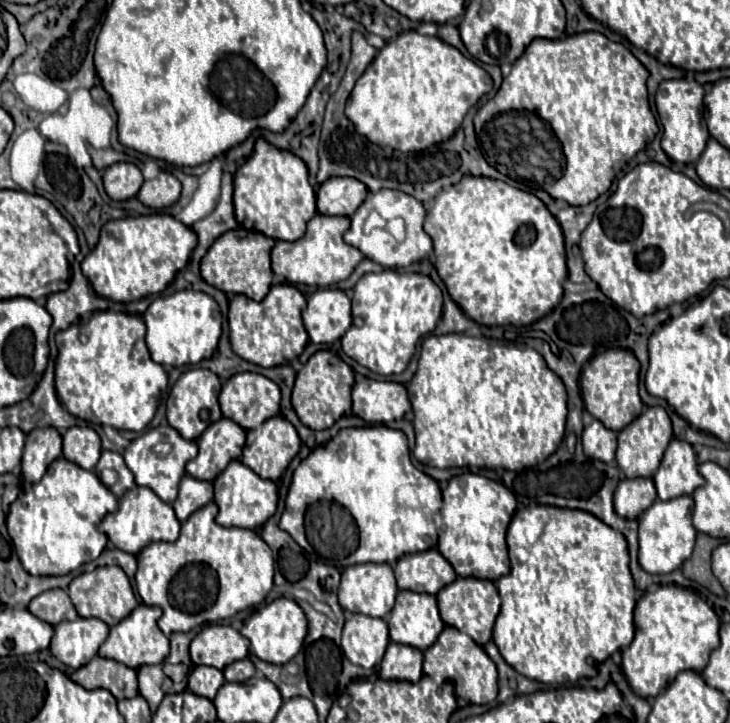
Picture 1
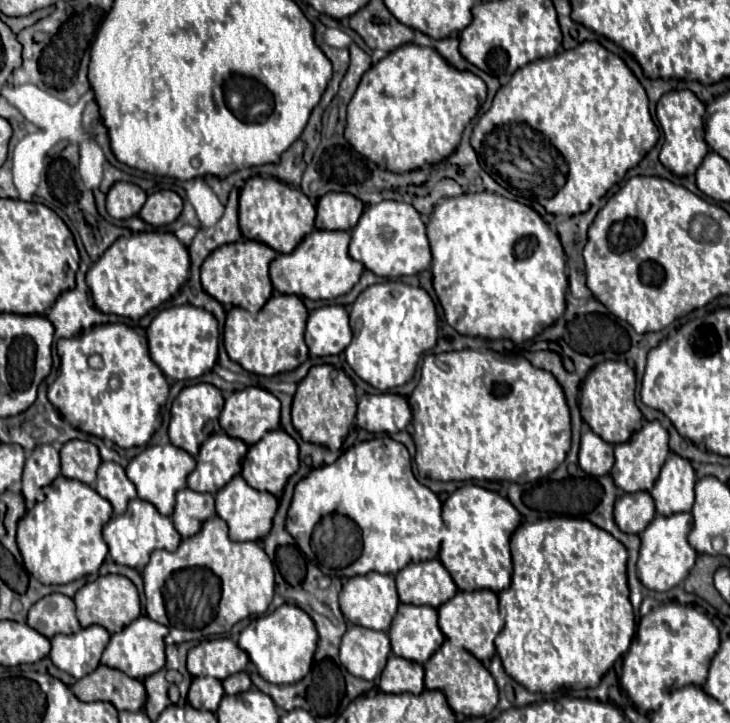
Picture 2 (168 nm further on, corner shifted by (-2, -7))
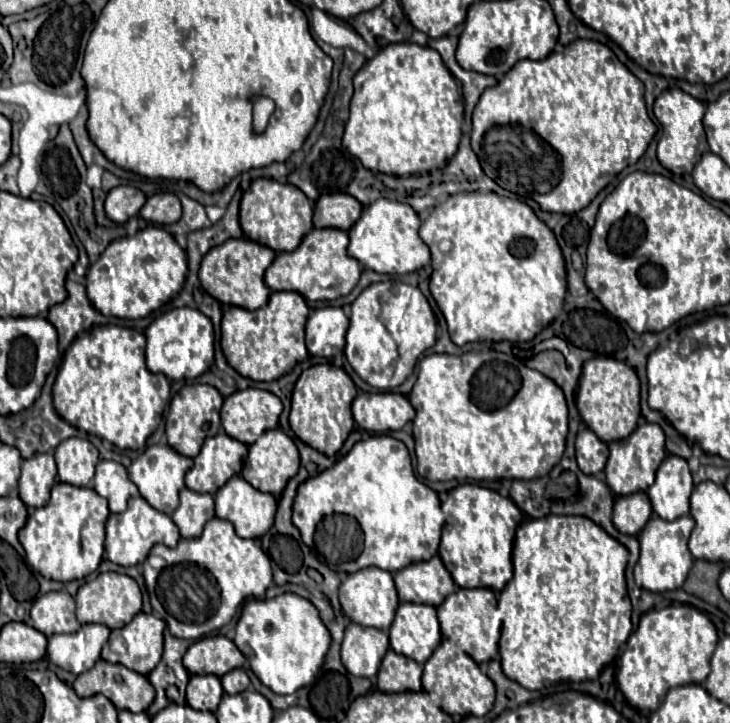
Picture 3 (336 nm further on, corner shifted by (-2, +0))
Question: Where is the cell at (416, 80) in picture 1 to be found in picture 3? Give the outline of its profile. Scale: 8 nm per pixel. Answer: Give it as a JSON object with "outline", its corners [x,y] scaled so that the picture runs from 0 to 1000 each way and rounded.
{"outline":[[[536,59],[525,65],[484,109],[486,129],[481,137],[481,156],[473,173],[470,203],[486,214],[503,234],[530,242],[568,242],[596,231],[607,231],[626,209],[632,192],[632,170],[637,137],[629,115],[604,84],[604,76],[590,65],[571,59]]]}

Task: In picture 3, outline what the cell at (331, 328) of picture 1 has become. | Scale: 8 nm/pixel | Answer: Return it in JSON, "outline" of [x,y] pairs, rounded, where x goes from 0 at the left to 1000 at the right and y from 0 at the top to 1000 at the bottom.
{"outline":[[[467,425],[432,427],[421,441],[421,483],[426,491],[456,494],[473,480],[478,441]]]}

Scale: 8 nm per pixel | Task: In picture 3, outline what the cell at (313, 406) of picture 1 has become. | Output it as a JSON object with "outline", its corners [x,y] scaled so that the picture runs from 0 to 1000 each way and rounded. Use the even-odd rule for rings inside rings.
{"outline":[[[445,502],[445,505],[429,505],[429,508],[418,510],[401,538],[401,560],[399,560],[399,574],[396,574],[401,599],[412,610],[418,610],[421,615],[432,618],[434,624],[440,624],[445,629],[462,627],[486,588],[484,574],[481,574],[481,555],[486,552],[486,546],[489,546],[489,535],[467,508]],[[437,582],[442,582],[445,588],[434,607]]]}

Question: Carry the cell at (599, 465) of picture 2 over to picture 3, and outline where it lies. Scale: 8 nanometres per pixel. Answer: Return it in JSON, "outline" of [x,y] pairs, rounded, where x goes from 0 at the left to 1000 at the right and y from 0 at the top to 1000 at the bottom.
{"outline":[[[799,591],[790,602],[788,618],[790,618],[790,640],[799,654],[812,657],[826,651],[834,627],[834,615],[829,610],[823,610],[810,593]]]}

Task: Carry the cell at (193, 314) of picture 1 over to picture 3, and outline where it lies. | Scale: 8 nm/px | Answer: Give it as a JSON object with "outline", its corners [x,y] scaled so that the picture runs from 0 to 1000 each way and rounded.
{"outline":[[[245,425],[218,436],[199,458],[201,508],[207,516],[223,516],[229,524],[267,524],[292,505],[295,463],[289,441],[273,427]]]}

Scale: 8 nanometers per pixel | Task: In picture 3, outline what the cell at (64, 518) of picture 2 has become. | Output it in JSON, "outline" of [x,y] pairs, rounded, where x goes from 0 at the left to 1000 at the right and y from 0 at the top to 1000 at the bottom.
{"outline":[[[75,668],[64,698],[48,704],[37,726],[26,734],[26,748],[37,765],[37,779],[64,801],[100,804],[127,793],[141,773],[144,721],[149,715],[147,690],[125,674]]]}

